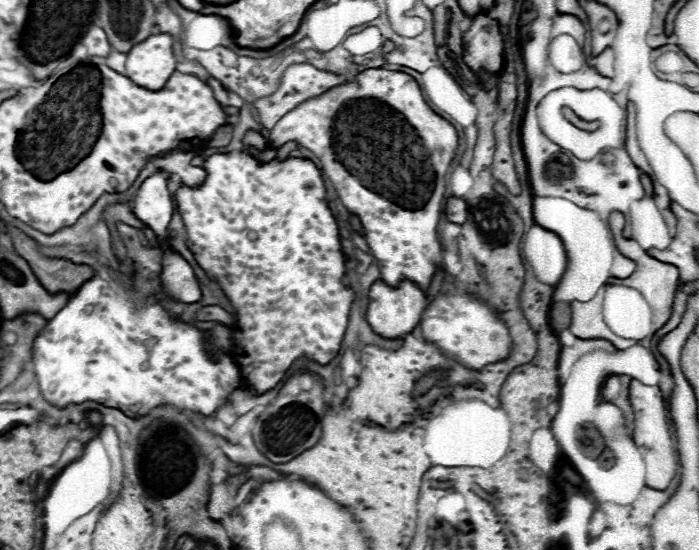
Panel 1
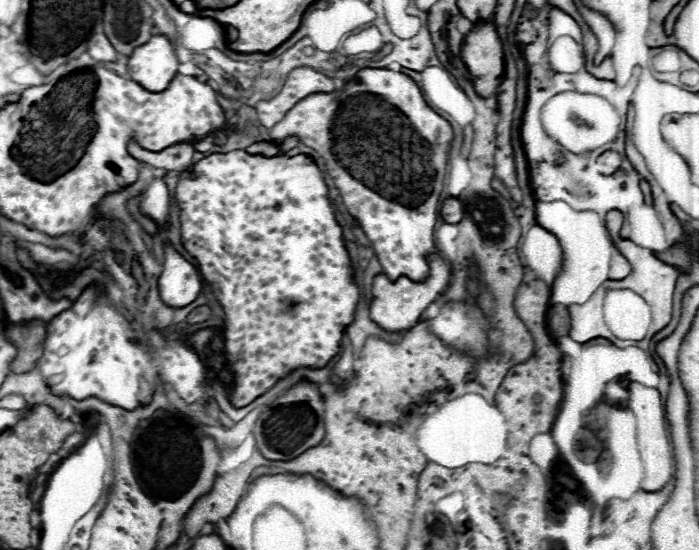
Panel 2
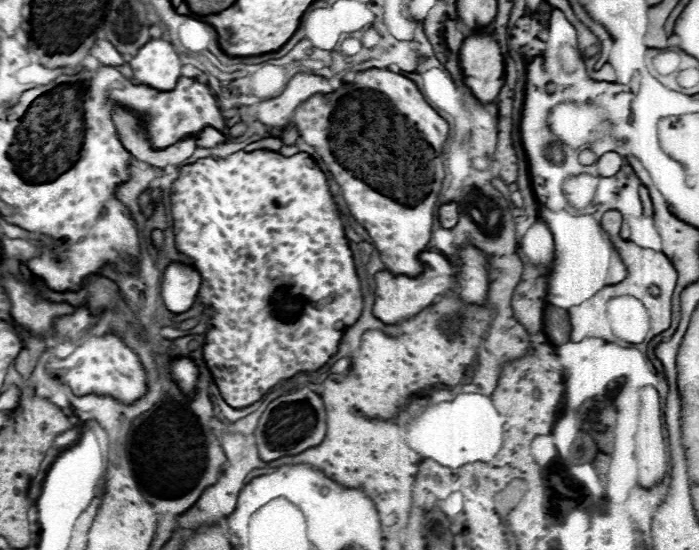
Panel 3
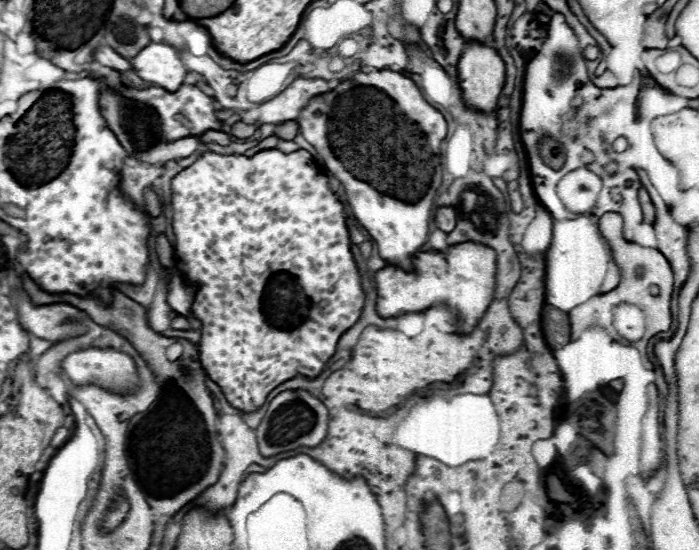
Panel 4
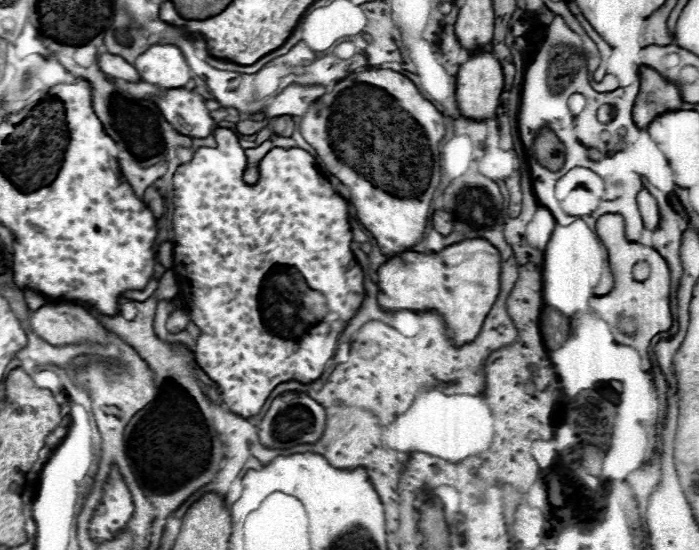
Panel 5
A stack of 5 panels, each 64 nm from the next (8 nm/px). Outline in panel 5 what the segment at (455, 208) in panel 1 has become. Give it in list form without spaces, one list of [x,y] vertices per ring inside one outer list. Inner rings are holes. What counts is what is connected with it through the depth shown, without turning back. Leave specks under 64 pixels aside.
[[[436,210],[432,214],[432,226],[434,226],[434,230],[438,230],[444,236],[448,236],[452,232],[452,222],[454,222],[452,214],[448,214],[444,210]]]

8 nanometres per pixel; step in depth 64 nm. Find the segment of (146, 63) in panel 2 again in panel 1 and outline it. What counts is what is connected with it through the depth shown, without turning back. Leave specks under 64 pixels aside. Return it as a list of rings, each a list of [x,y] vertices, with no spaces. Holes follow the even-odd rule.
[[[152,34],[128,52],[126,76],[148,90],[162,90],[176,70],[170,34]]]

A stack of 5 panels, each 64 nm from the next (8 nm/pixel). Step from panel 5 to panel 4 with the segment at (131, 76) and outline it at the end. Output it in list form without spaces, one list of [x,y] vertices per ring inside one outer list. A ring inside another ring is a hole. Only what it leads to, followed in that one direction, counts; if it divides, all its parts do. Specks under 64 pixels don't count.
[[[108,46],[98,48],[98,50],[94,52],[94,60],[98,60],[104,68],[112,68],[112,70],[116,70],[116,72],[120,72],[120,74],[132,70],[130,62],[128,62],[126,58],[122,58],[120,54],[116,54],[116,52],[114,52],[112,48],[108,48]]]

